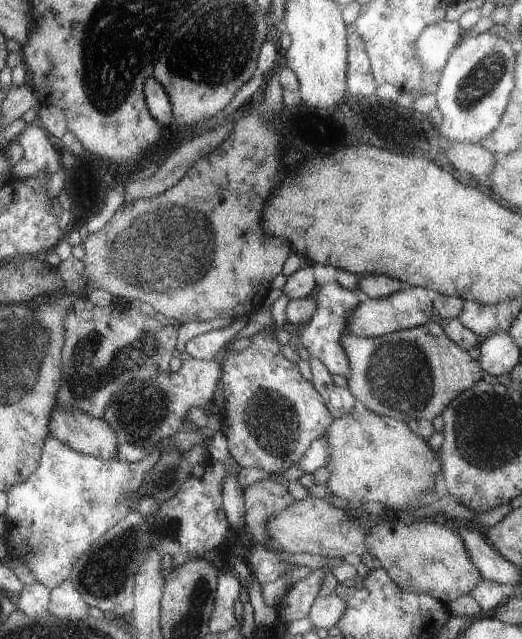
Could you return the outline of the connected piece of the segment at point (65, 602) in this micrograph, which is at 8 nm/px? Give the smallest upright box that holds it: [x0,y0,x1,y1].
[47,580,88,620]

